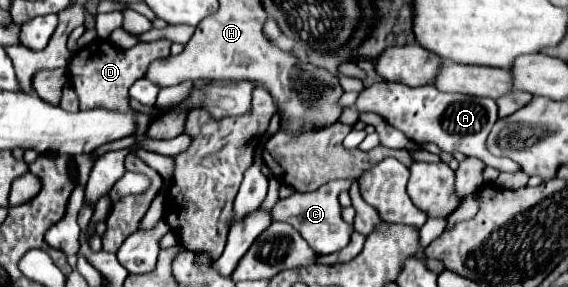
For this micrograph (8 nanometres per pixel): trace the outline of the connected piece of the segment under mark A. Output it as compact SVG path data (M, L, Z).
M376 82L360 92L356 108L358 112L374 112L382 116L388 124L404 132L414 142L434 142L442 148L442 152L462 152L466 156L482 158L488 166L494 166L502 172L522 170L516 162L508 158L496 158L486 150L486 138L490 134L490 128L498 120L496 102L490 98L478 98L468 94L442 94L430 84L410 88L396 82Z

